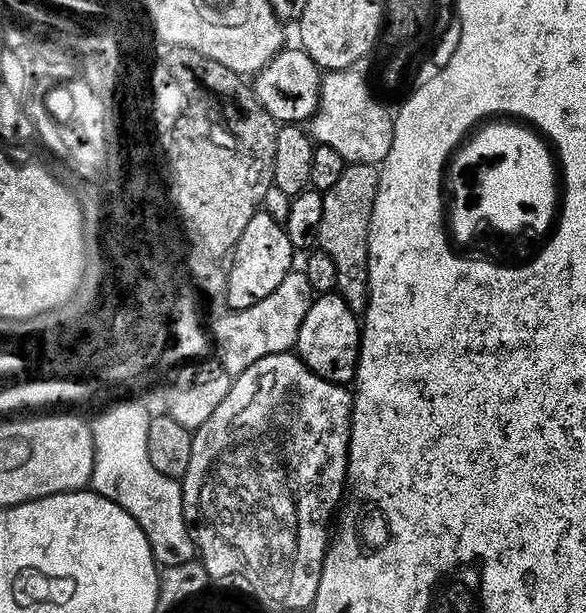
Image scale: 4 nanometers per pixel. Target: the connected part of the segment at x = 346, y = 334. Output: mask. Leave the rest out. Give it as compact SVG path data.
M337 292L322 293L315 297L312 308L304 318L304 322L297 327L296 355L309 368L313 375L320 380L328 380L338 386L346 386L357 375L358 357L361 354L361 323L356 318L357 313L349 307L347 302Z

